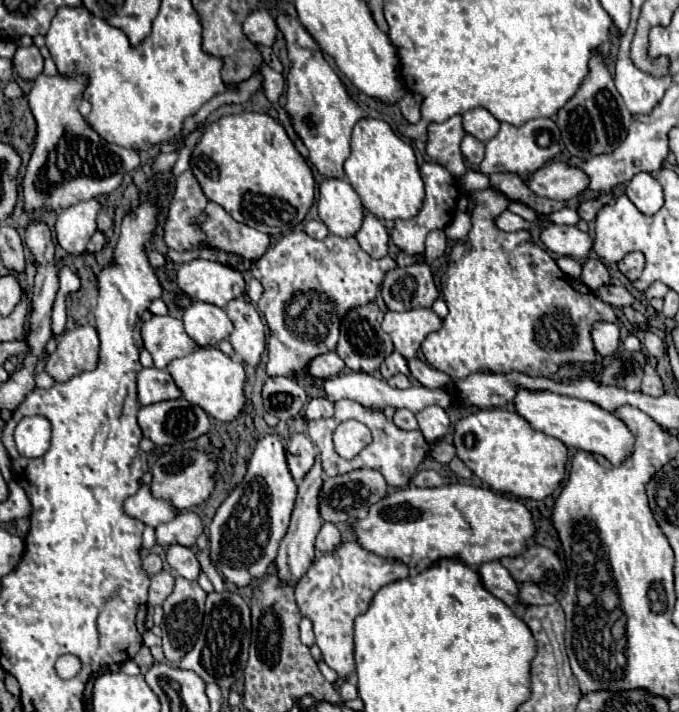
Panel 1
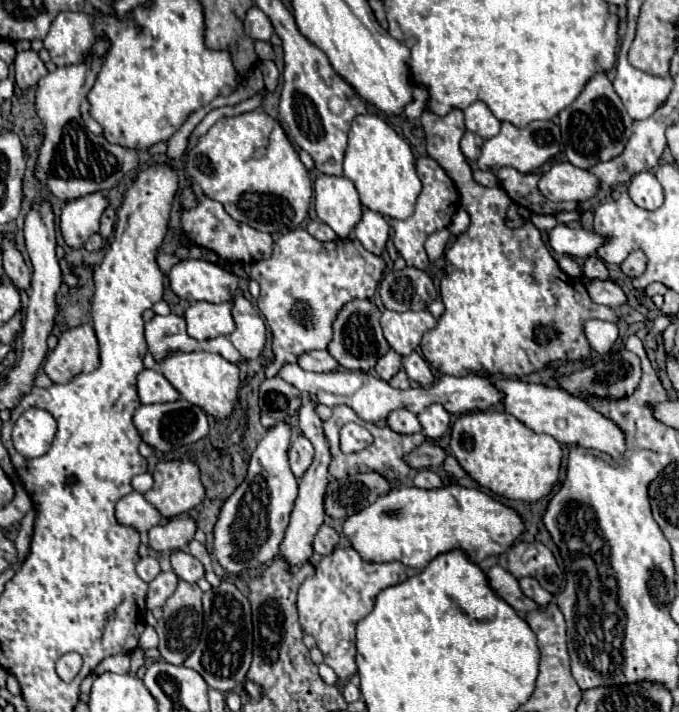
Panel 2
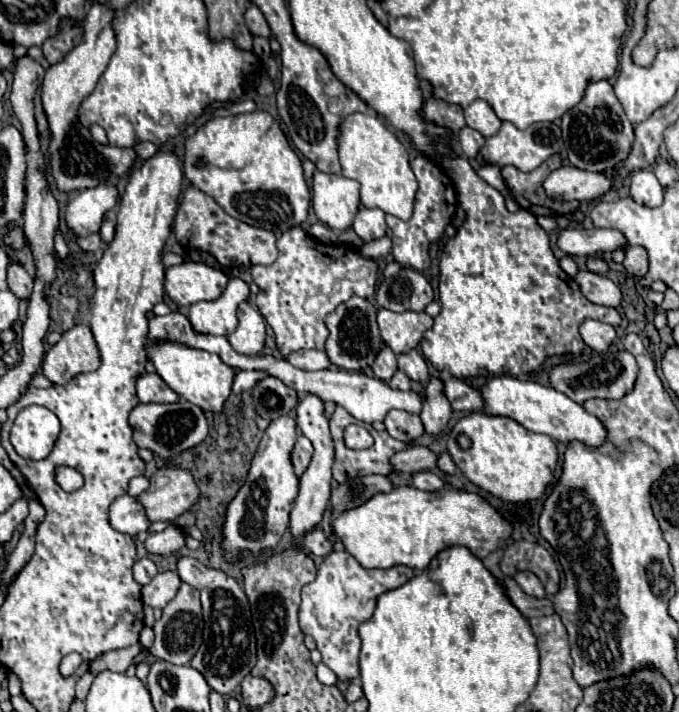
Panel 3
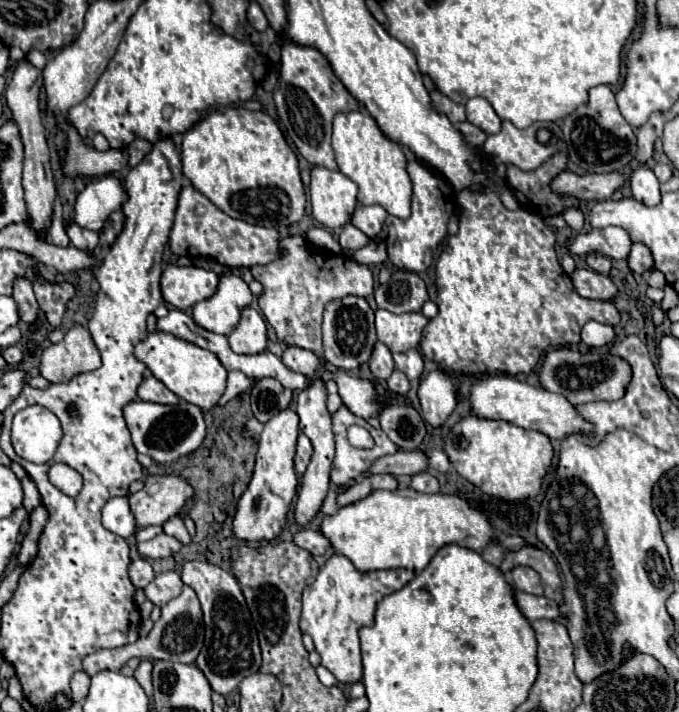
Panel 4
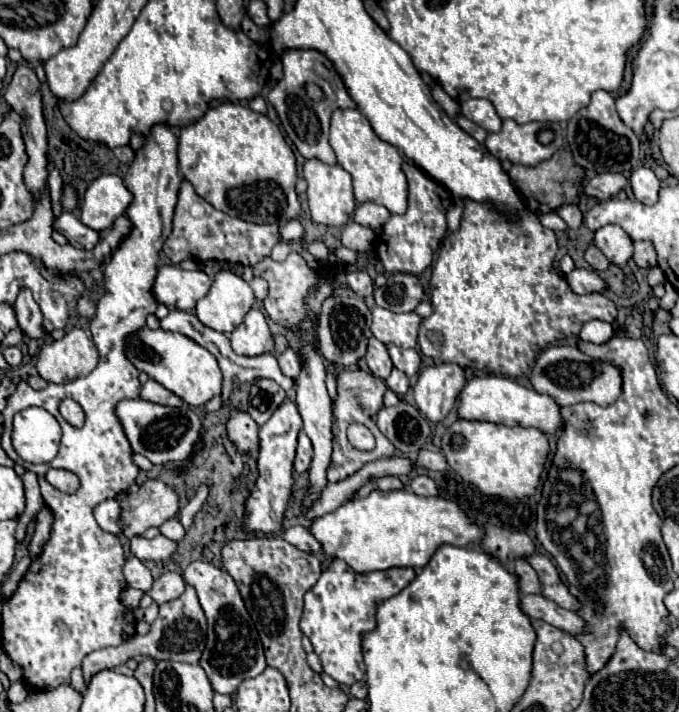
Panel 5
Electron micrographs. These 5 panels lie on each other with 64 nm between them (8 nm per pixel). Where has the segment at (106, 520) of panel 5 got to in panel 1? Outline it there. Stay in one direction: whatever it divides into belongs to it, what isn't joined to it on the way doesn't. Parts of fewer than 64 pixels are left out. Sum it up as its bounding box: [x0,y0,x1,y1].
[124,486,178,526]

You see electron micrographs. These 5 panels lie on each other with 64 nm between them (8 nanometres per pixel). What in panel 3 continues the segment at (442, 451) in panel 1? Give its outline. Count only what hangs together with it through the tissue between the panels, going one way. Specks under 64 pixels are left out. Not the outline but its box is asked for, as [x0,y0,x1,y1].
[390,446,438,474]

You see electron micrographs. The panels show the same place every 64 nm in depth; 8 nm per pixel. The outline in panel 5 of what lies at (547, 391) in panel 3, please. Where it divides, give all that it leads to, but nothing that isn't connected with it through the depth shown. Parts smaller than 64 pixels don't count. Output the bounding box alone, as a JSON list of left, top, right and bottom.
[458,376,564,434]

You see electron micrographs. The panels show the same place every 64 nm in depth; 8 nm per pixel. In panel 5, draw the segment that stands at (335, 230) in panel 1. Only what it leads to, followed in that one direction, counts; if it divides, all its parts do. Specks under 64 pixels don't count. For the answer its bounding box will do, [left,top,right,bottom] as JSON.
[302,158,356,226]

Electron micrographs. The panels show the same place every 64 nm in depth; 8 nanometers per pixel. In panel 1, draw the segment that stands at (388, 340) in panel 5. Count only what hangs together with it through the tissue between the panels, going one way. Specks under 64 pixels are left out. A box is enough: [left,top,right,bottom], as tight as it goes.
[382,308,442,360]

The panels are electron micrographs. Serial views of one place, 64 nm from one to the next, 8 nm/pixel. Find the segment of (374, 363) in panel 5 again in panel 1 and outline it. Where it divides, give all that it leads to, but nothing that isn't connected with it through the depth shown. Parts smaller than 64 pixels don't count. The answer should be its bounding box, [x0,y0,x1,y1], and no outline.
[380,350,412,380]

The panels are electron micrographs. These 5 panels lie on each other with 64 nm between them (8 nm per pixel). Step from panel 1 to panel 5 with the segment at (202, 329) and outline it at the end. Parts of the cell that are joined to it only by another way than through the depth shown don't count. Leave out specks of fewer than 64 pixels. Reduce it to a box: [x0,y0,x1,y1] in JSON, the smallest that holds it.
[196,270,254,334]

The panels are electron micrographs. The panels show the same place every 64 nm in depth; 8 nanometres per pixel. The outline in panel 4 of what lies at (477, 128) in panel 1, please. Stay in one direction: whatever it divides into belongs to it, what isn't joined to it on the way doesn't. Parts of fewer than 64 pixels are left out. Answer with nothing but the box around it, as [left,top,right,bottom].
[466,98,500,134]

